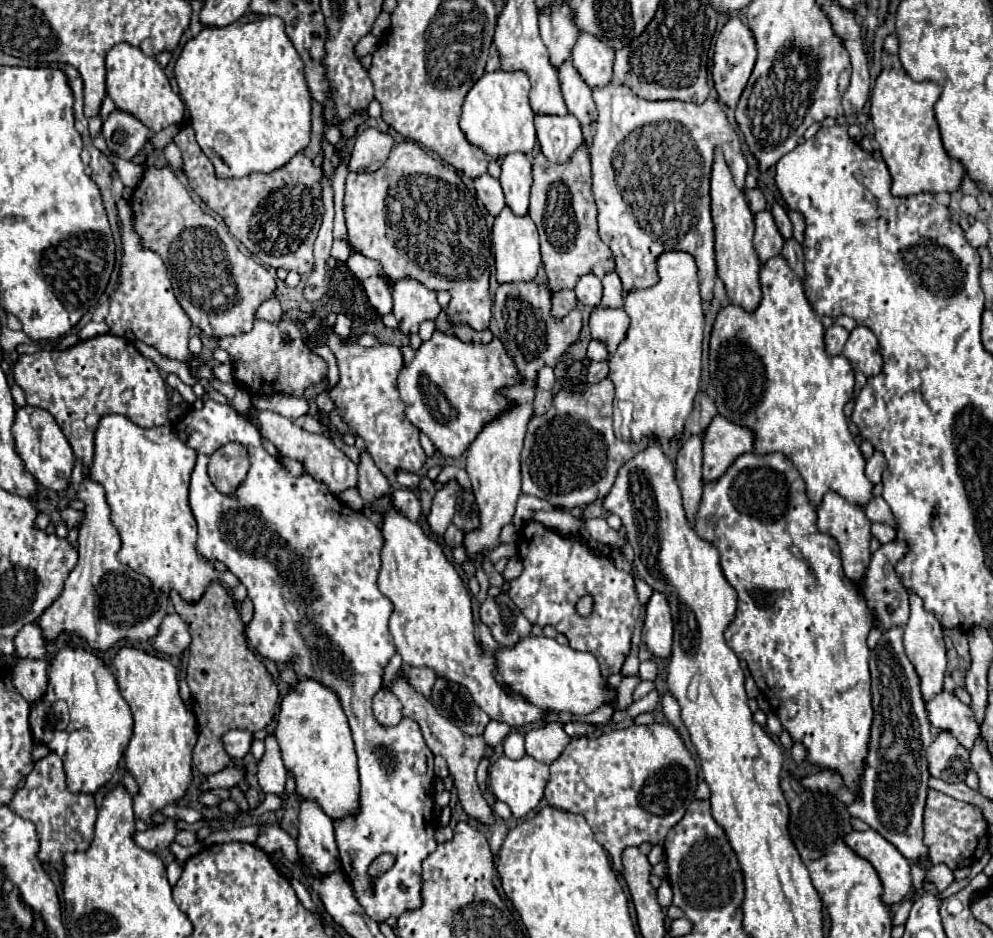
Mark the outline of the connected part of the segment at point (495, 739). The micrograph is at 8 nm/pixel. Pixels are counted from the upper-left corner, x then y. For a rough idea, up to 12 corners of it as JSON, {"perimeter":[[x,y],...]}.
{"perimeter":[[491,721],[483,733],[495,747],[507,737],[507,725]]}

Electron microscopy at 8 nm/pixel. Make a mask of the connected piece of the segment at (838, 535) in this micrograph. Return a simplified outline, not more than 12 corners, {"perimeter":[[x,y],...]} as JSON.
{"perimeter":[[829,491],[819,531],[841,547],[845,577],[859,583],[871,561],[871,521]]}

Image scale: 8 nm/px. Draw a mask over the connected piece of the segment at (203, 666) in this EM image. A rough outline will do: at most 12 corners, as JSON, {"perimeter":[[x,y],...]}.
{"perimeter":[[219,581],[171,601],[191,633],[187,683],[203,775],[221,735],[265,729],[279,689]]}

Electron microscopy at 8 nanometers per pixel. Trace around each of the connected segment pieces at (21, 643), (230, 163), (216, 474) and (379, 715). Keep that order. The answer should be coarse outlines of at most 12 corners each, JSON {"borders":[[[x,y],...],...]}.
{"borders":[[[37,625],[15,635],[15,655],[45,659],[45,643]],[[277,15],[205,25],[175,63],[219,177],[307,147],[311,93]],[[227,443],[209,459],[209,477],[233,493],[249,471],[243,445]],[[385,689],[373,697],[373,713],[381,725],[403,719],[399,699]]]}

